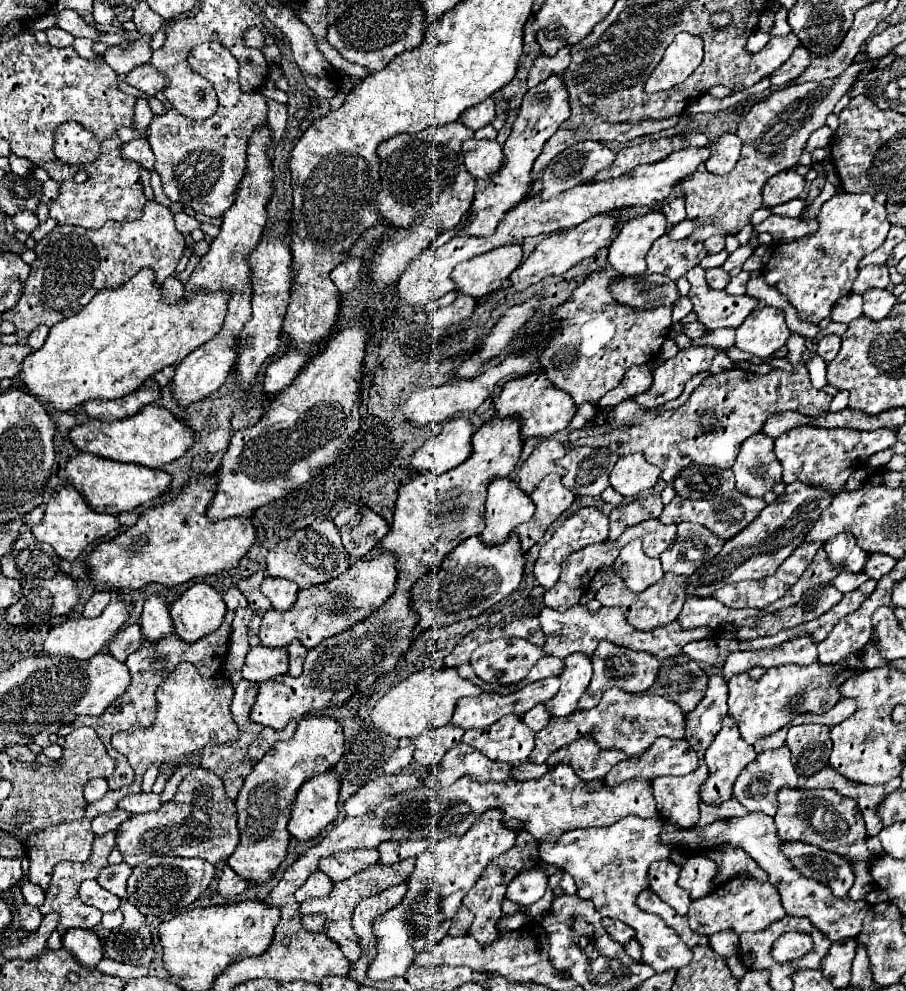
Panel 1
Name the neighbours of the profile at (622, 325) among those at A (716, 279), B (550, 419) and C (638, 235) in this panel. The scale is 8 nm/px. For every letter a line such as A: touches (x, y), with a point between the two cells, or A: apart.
A: apart
B: touches (557, 386)
C: touches (617, 270)

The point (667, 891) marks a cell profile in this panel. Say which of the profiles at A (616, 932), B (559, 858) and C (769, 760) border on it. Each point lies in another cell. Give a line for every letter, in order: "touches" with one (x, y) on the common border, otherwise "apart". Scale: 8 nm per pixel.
A: apart
B: touches (650, 865)
C: apart

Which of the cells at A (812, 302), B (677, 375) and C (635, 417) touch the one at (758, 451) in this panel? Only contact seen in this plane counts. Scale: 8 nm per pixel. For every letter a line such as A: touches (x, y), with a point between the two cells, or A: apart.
A: apart
B: apart
C: touches (740, 447)

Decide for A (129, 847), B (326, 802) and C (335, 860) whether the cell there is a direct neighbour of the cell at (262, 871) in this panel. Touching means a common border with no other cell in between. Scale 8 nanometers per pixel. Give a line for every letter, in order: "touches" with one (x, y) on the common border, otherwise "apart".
A: touches (238, 830)
B: touches (296, 795)
C: apart

